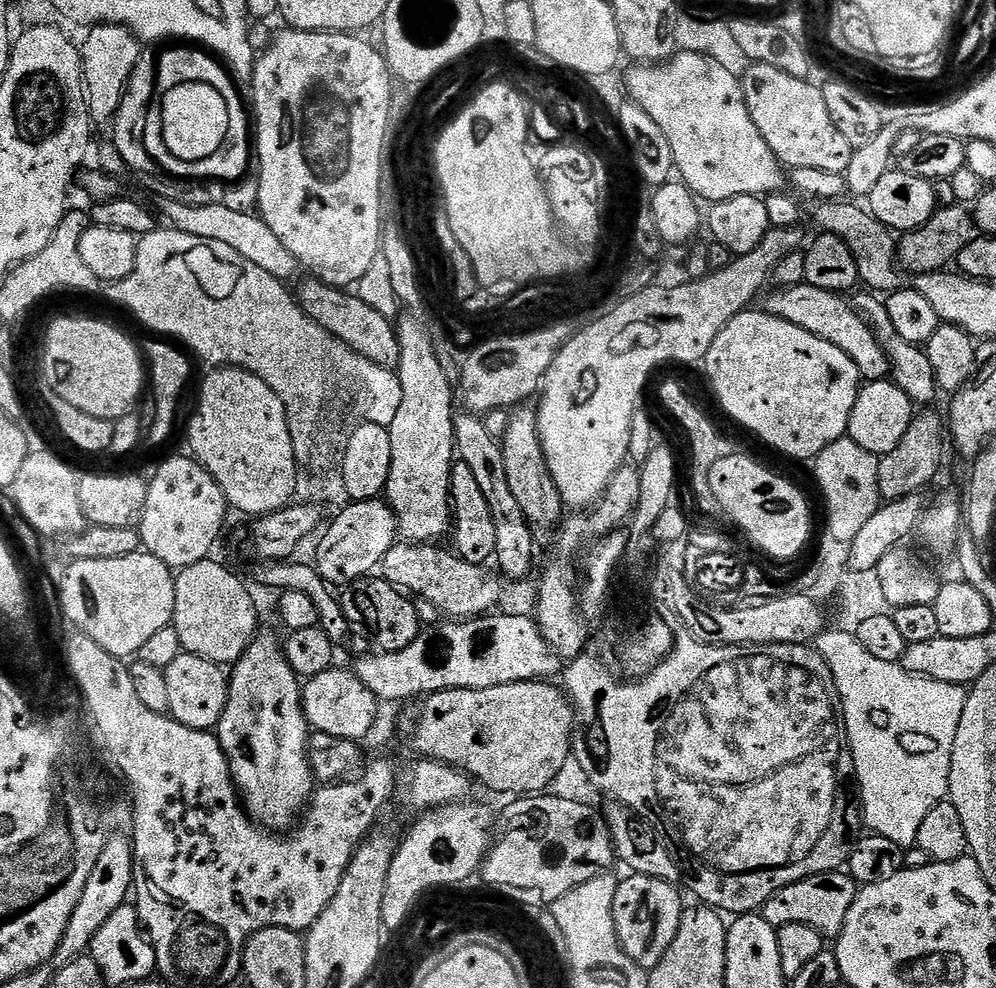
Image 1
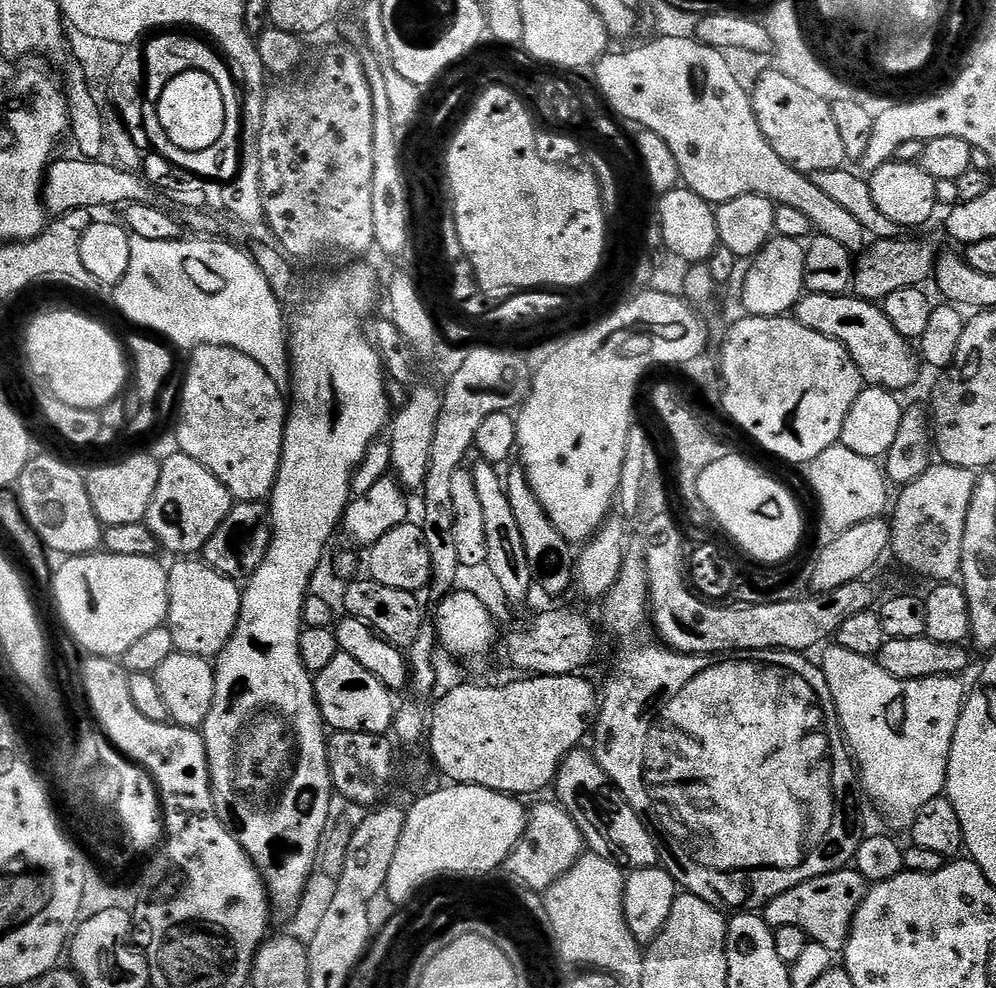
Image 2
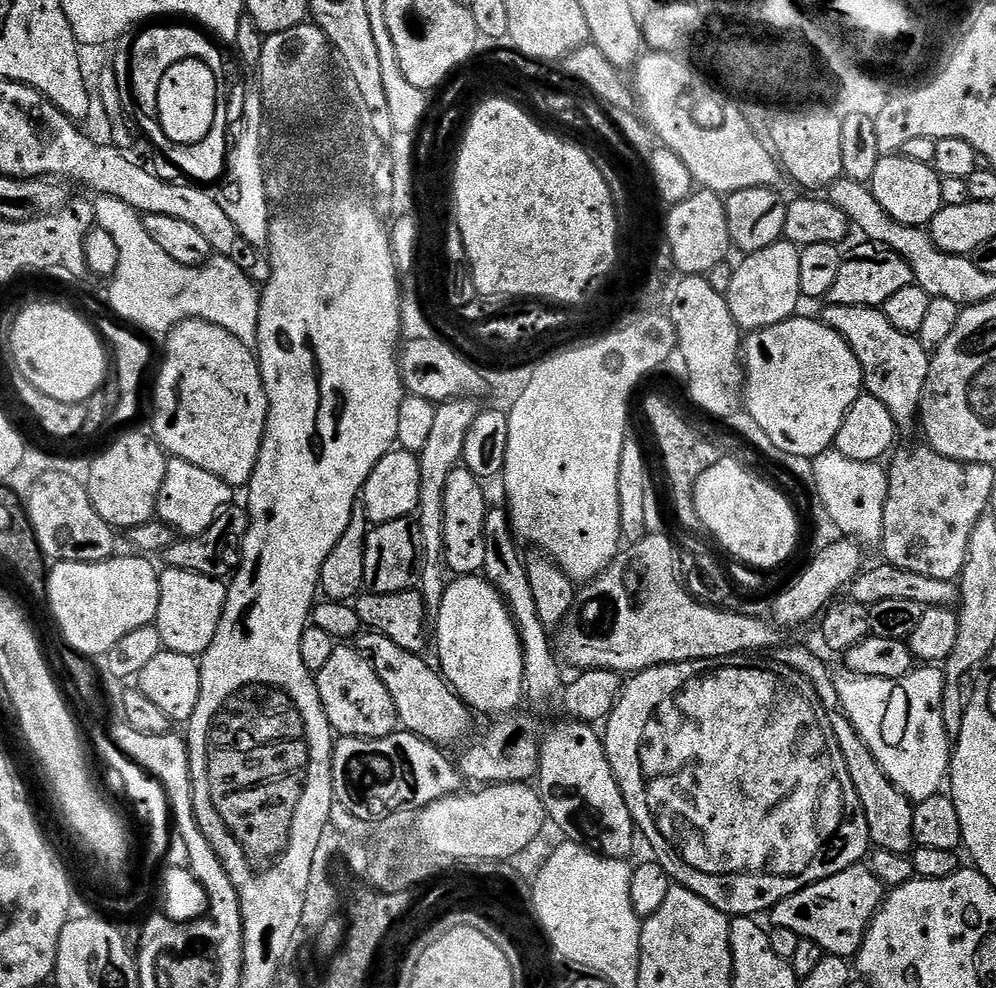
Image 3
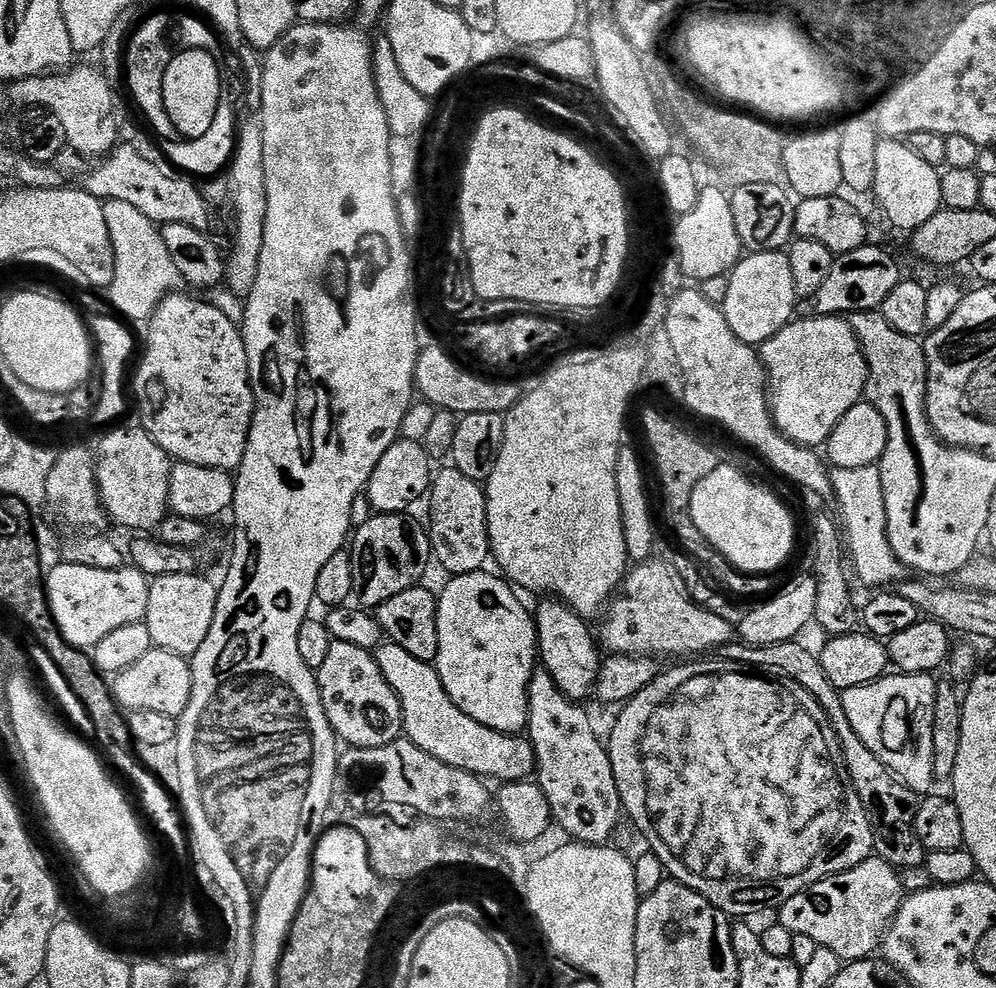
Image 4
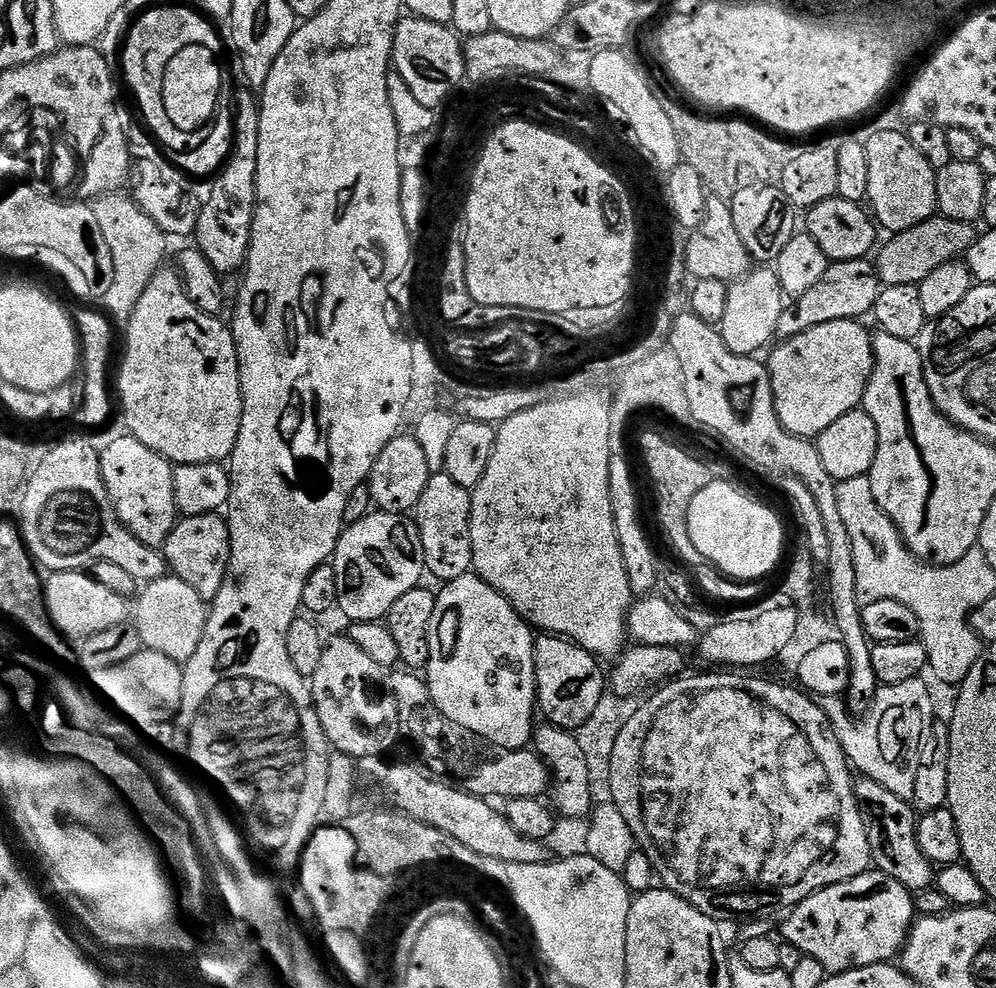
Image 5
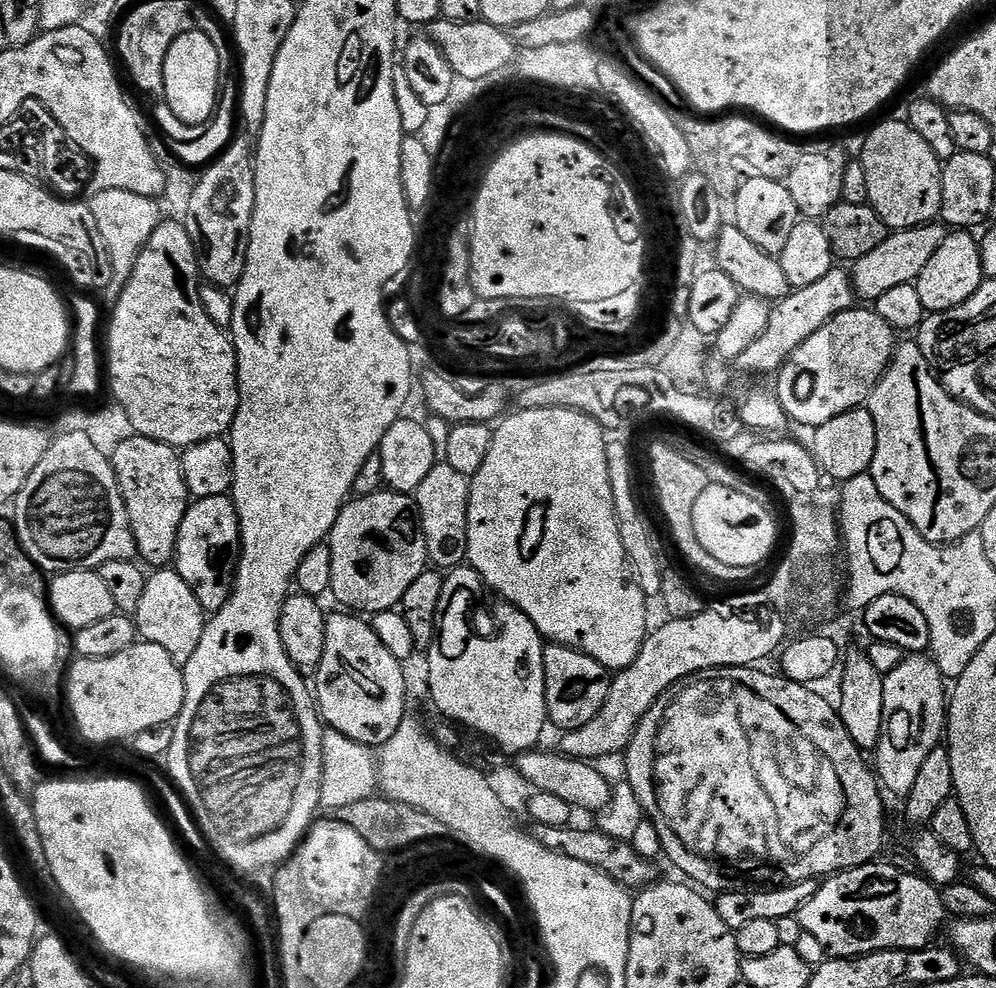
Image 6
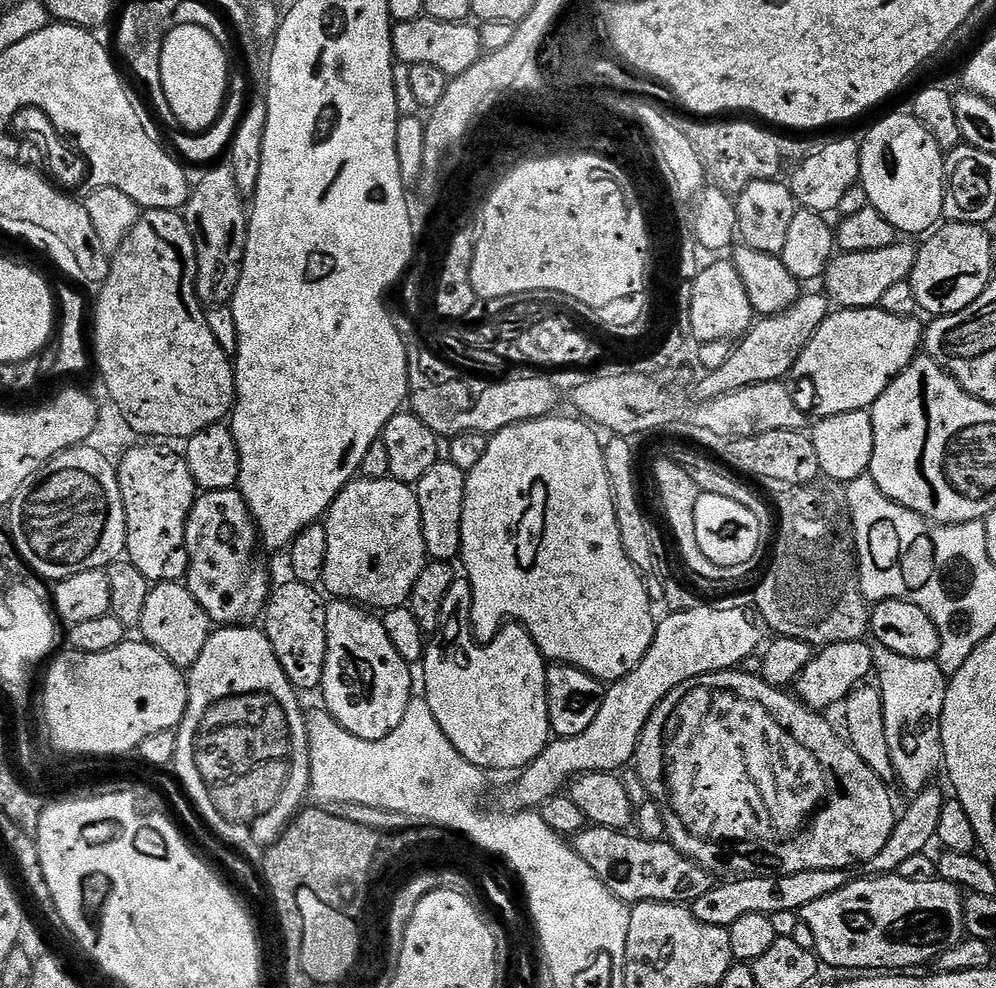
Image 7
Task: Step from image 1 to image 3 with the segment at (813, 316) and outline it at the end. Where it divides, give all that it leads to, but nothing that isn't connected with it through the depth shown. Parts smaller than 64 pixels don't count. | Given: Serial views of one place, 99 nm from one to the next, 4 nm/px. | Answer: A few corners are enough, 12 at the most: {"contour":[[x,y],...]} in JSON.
{"contour":[[880,308],[822,313],[854,350],[864,392],[915,425],[929,349]]}

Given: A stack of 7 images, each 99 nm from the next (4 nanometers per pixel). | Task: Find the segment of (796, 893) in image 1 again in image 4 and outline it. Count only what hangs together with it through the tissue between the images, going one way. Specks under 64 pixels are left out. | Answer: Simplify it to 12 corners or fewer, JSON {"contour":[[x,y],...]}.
{"contour":[[873,858],[779,905],[778,922],[842,962],[881,947],[905,899]]}

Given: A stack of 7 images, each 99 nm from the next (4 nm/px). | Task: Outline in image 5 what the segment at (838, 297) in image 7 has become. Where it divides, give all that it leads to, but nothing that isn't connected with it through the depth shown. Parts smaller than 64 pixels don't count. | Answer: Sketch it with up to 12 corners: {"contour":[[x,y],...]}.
{"contour":[[939,214],[875,257],[881,285],[920,284],[959,261],[975,223]]}

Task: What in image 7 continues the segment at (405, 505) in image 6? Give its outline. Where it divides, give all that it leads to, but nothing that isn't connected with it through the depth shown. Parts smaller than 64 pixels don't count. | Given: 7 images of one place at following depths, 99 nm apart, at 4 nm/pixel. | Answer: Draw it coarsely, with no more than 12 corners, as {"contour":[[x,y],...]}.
{"contour":[[354,479],[323,526],[322,588],[407,605],[430,563],[413,485]]}

